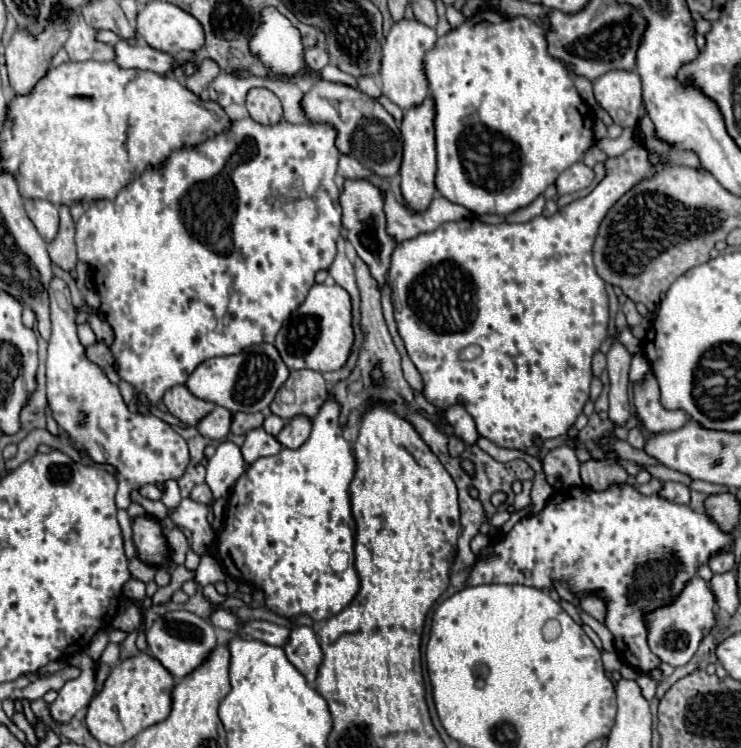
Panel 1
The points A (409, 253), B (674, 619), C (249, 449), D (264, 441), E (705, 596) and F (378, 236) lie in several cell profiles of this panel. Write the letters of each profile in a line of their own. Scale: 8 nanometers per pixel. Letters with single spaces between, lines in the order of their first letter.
A
B E
C D
F

